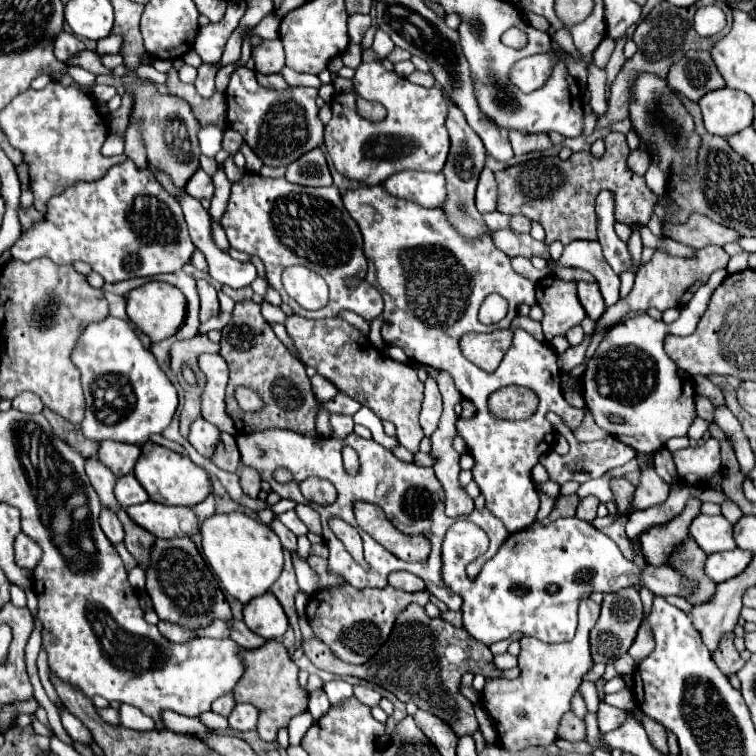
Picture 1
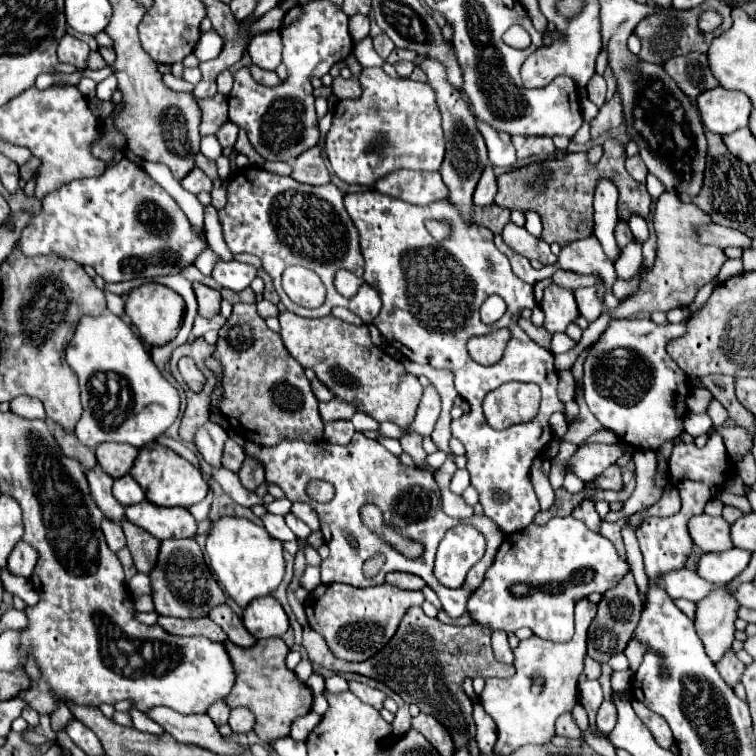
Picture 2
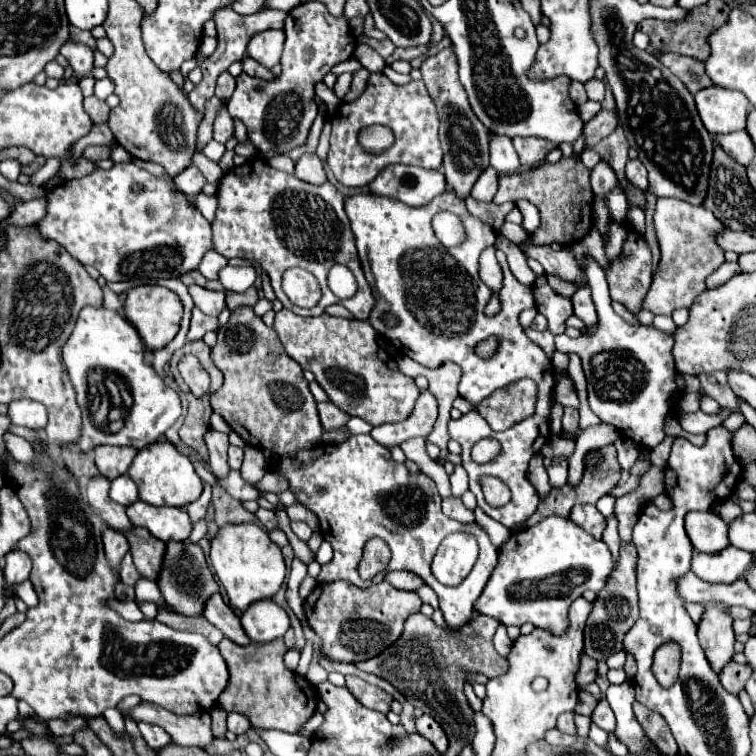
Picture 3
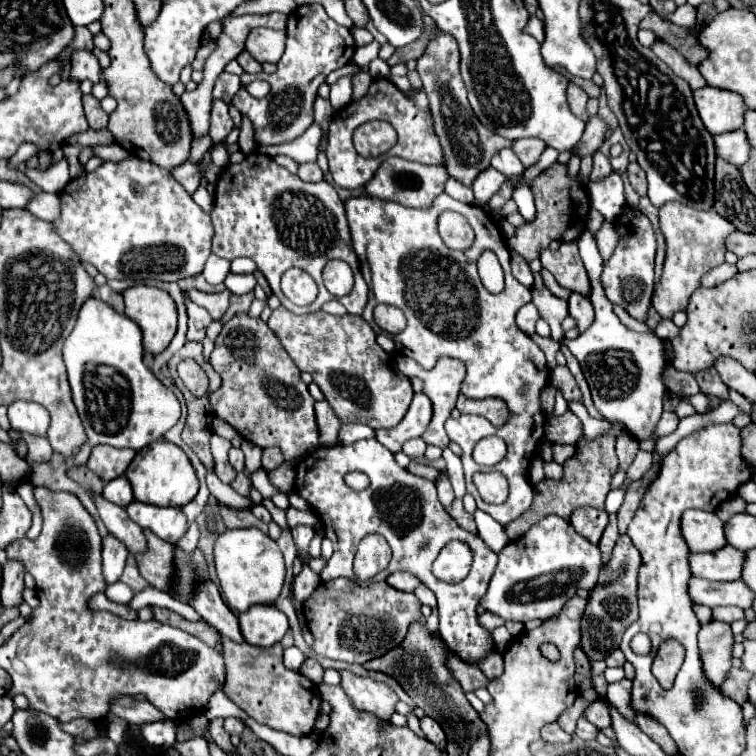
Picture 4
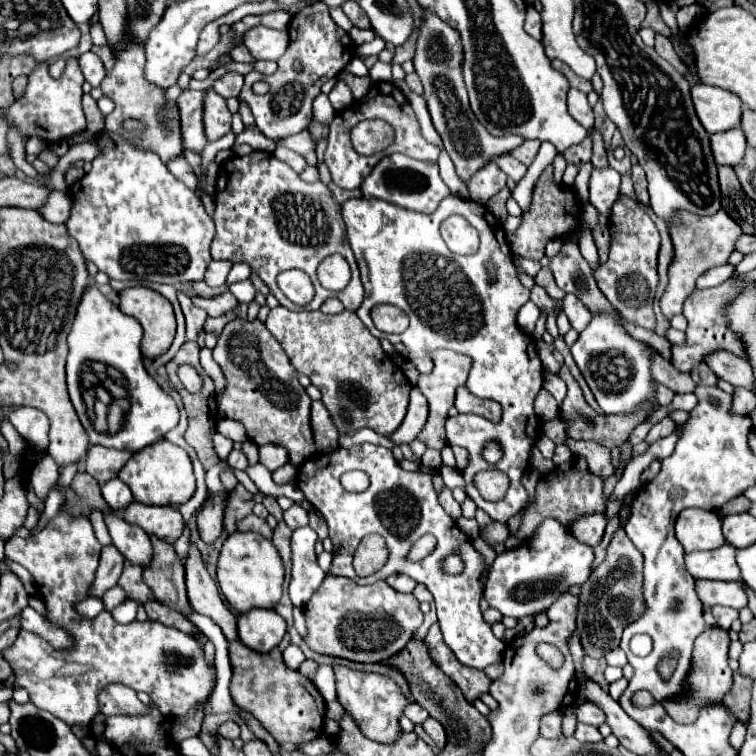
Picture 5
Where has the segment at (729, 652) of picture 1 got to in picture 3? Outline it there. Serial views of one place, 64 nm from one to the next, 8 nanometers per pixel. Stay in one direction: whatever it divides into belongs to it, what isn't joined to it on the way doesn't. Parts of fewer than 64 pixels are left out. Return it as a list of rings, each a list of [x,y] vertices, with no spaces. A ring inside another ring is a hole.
[[[732,662],[728,664],[728,668],[724,668],[724,672],[720,672],[720,682],[730,694],[738,696],[740,690],[744,690],[744,684],[751,675],[752,669],[749,666]]]

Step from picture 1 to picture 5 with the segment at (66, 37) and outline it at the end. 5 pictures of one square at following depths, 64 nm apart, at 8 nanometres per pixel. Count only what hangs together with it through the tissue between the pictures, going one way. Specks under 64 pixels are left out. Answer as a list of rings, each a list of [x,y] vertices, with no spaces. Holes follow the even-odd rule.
[[[86,52],[80,56],[80,68],[84,72],[84,78],[86,82],[92,86],[92,88],[98,88],[106,76],[106,68],[102,64],[102,60],[94,54],[94,52]]]

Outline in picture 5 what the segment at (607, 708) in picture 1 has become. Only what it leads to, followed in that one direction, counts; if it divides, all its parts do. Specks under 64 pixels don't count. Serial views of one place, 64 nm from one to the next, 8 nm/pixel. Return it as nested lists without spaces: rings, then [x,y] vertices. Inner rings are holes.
[[[592,702],[578,704],[574,708],[574,716],[578,718],[578,722],[590,724],[590,726],[600,726],[604,722],[604,712],[596,704],[592,704]]]

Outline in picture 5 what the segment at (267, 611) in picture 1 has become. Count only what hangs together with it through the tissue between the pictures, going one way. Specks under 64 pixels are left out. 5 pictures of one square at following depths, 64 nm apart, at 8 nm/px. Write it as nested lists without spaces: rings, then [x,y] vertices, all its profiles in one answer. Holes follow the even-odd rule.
[[[256,608],[256,612],[248,612],[248,616],[240,616],[238,620],[238,638],[254,652],[270,652],[280,644],[286,634],[286,622],[280,614],[264,612],[264,608]]]

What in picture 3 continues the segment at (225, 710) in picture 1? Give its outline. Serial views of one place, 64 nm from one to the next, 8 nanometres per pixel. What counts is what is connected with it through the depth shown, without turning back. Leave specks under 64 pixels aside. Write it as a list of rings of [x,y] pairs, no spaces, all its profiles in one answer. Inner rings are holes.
[[[212,710],[210,712],[212,716],[212,734],[216,738],[226,738],[226,712],[220,712],[220,710]]]

